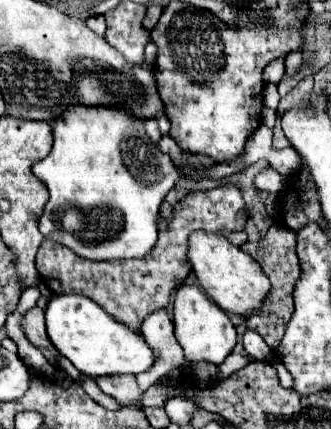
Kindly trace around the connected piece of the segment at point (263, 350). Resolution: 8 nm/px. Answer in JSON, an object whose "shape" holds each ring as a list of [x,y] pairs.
{"shape":[[[246,330],[242,344],[244,344],[244,350],[248,352],[248,356],[254,360],[262,360],[262,362],[266,360],[268,362],[272,358],[272,350],[266,346],[264,338],[258,336],[258,332],[254,332],[254,330]]]}

